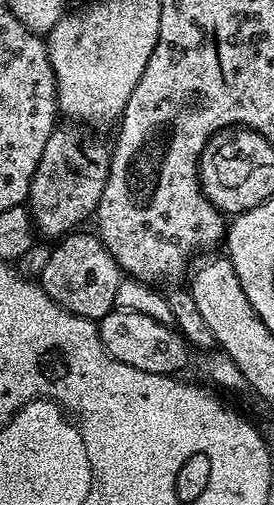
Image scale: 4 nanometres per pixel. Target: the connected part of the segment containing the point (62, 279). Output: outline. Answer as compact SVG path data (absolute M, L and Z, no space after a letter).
M86 231L67 233L51 248L48 263L42 268L40 284L61 309L99 322L115 308L116 287L120 287L124 274L99 237L93 232L82 232Z

